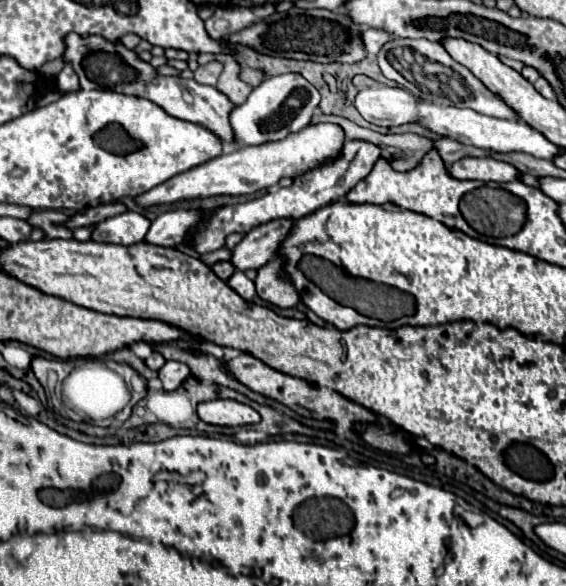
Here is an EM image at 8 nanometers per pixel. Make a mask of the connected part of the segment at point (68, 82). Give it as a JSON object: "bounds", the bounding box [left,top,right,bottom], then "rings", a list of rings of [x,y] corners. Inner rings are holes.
{"bounds":[55,64,79,92],"rings":[[[65,64],[61,74],[55,78],[55,88],[59,92],[75,92],[75,90],[79,90],[79,78],[77,78],[75,70],[71,68],[71,64]]]}

